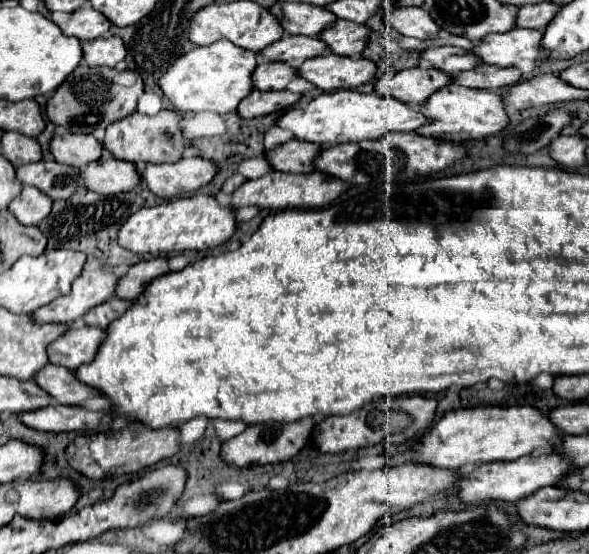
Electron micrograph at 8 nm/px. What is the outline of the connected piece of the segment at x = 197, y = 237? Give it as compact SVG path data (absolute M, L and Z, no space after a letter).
M194 194L162 202L158 206L140 208L122 224L118 232L118 242L136 254L208 250L228 242L238 226L240 224L236 220L236 210L232 206L220 204L216 196Z

